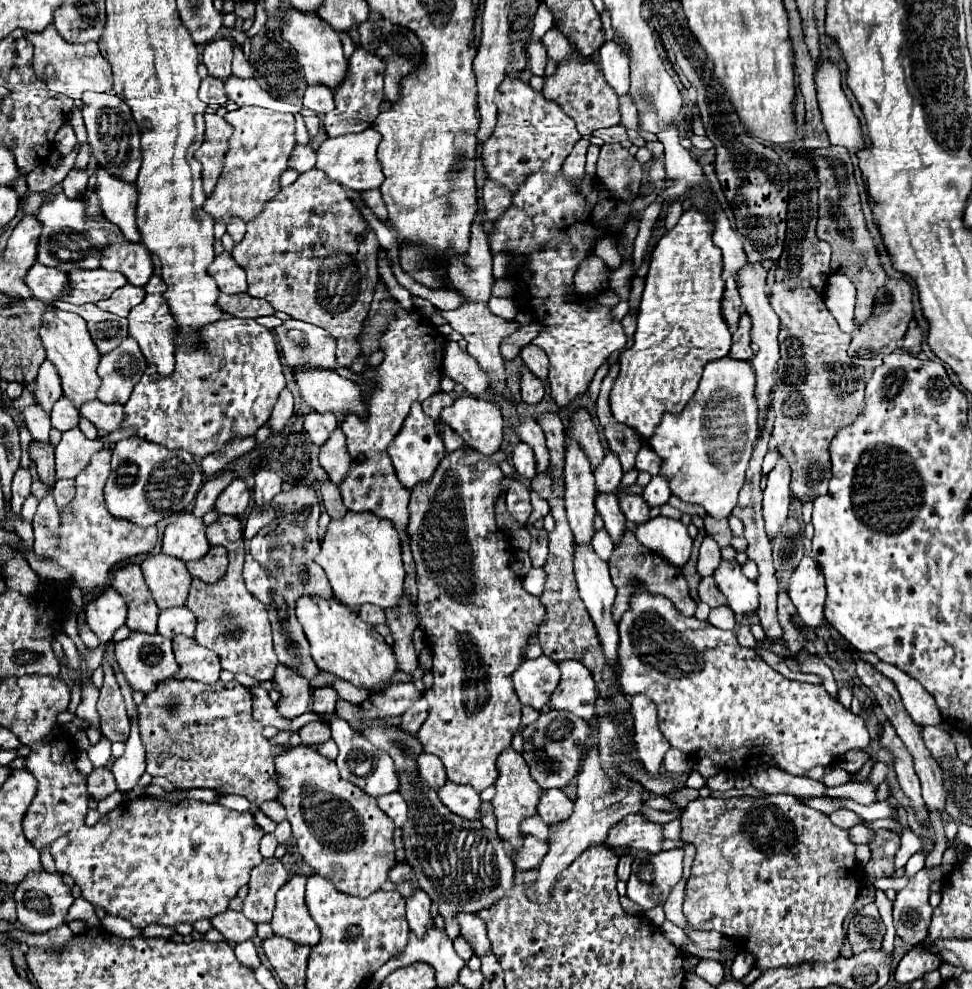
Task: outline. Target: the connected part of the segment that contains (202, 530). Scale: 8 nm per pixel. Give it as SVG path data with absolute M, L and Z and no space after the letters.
M184 513L170 525L166 525L162 553L182 561L196 561L202 559L208 549L210 543L206 539L206 525L192 513Z

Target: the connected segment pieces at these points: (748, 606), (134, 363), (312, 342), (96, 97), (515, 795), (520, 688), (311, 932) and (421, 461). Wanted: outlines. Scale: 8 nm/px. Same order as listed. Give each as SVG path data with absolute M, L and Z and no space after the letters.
M722 559L714 571L716 587L728 599L728 607L736 615L746 615L758 609L758 587L754 581L746 579L738 561Z
M126 337L112 353L102 355L98 363L98 375L102 385L96 397L104 403L124 405L130 399L134 385L140 381L146 369L146 359L132 337Z
M290 317L274 329L274 335L278 335L278 343L288 367L302 363L308 367L332 369L336 363L336 341L322 327Z
M112 89L104 93L86 91L82 95L82 113L84 113L86 129L88 129L88 143L92 147L92 153L100 159L100 165L104 165L114 177L134 183L140 171L140 163L142 163L140 131L124 99L120 99L120 95L114 95Z
M508 747L508 751L504 751L500 755L500 759L498 759L498 779L496 779L494 787L496 787L496 795L492 799L492 807L494 807L496 825L498 825L498 835L500 835L502 841L506 841L506 845L510 849L518 849L524 841L524 835L520 833L520 823L522 823L524 817L530 817L530 815L536 813L536 805L538 805L538 799L540 799L540 787L534 783L522 753Z
M546 655L532 661L526 659L512 675L514 691L520 703L530 705L538 711L550 701L552 691L558 687L558 679L560 679L558 665Z
M294 875L276 893L276 909L274 909L274 917L272 917L272 929L274 929L274 935L286 937L300 945L314 947L320 941L320 931L306 909L304 887L306 887L306 877Z
M414 403L410 409L410 415L406 417L400 433L396 435L396 439L392 441L392 445L388 447L388 455L396 467L396 475L402 481L404 487L414 489L414 485L428 481L434 473L434 469L438 467L438 463L444 457L444 443L436 433L436 425L434 421L422 411L420 403Z

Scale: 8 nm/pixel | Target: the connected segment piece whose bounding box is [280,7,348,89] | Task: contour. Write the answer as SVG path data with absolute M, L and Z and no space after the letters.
M292 7L284 13L284 17L280 21L280 29L282 29L284 39L296 49L298 61L304 67L304 73L306 73L306 79L310 85L322 83L322 85L328 85L330 89L336 89L344 81L348 61L344 57L338 31L334 31L328 23L320 21L316 15L308 15L308 13L296 11Z

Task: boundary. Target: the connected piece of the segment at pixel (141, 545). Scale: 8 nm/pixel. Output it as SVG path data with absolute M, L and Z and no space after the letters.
M102 449L92 457L90 465L76 477L76 497L70 503L70 507L62 509L60 513L60 547L56 547L54 555L50 557L70 575L74 575L74 583L84 591L102 587L108 579L110 567L118 561L124 561L140 553L150 553L156 545L156 527L138 527L130 521L116 519L108 513L104 503L104 483L108 479L108 471L110 451Z

